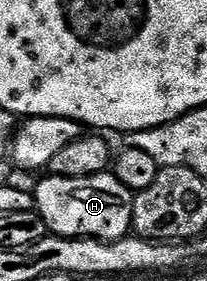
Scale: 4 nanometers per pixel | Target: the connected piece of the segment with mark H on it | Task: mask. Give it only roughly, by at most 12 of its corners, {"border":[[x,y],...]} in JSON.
{"border":[[112,172],[49,174],[35,209],[50,235],[118,242],[134,191]]}

